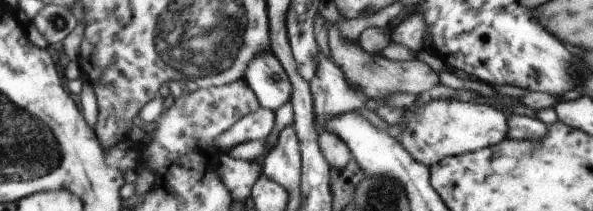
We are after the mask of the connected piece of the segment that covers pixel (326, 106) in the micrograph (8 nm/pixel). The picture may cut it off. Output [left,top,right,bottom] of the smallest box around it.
[309,52,365,133]

